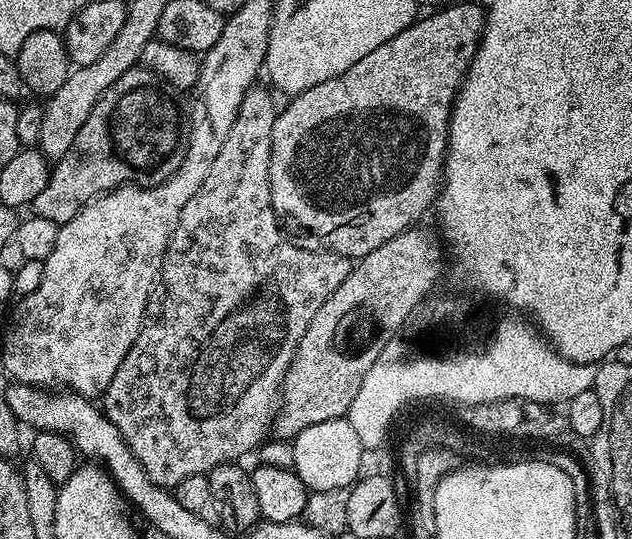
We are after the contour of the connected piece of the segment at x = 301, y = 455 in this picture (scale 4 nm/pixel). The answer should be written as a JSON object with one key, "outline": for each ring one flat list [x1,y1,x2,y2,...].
{"outline":[[344,417,333,421,321,421,321,425,309,425,292,442,293,470,301,477,308,492,328,491,329,489,350,488,360,478,359,466,365,452,353,425]]}

